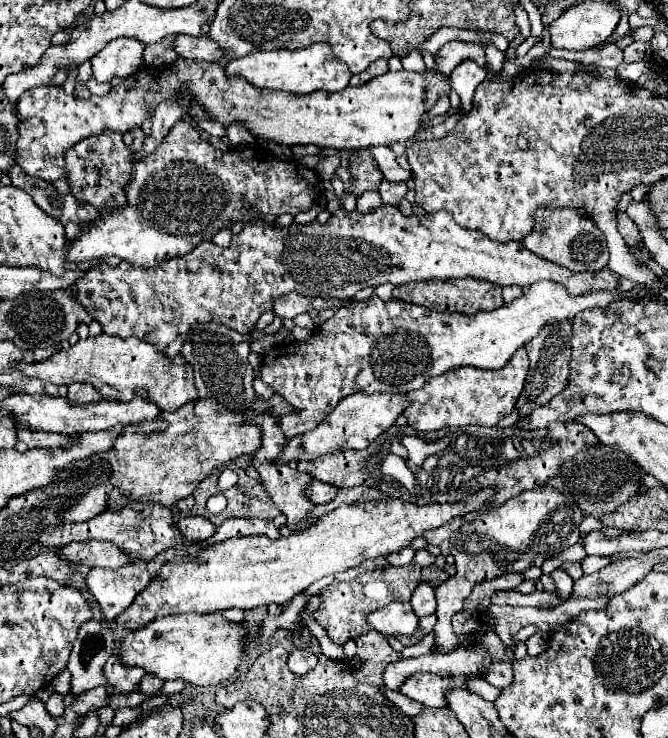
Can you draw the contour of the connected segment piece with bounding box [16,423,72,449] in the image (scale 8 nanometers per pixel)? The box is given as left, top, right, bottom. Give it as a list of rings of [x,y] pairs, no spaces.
[[[16,423],[16,433],[18,439],[24,441],[30,449],[32,447],[66,447],[72,443],[72,437],[66,435],[56,435],[56,433],[44,433],[44,431],[32,431],[28,427],[20,427],[20,423]]]

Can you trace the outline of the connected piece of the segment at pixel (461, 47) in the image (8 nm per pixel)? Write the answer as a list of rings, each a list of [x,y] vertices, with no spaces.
[[[450,41],[444,47],[438,49],[438,53],[434,55],[434,61],[438,65],[438,71],[450,75],[452,69],[464,61],[464,59],[474,59],[476,63],[480,63],[482,67],[486,67],[486,59],[484,59],[484,49],[476,47],[472,43],[464,43],[464,41]]]

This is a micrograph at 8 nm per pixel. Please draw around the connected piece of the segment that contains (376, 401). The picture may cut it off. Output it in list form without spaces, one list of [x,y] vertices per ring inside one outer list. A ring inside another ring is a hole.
[[[392,393],[348,395],[334,407],[334,411],[314,431],[286,439],[280,455],[276,457],[276,463],[316,459],[320,455],[326,455],[338,449],[366,449],[380,433],[384,433],[396,421],[396,417],[404,411],[406,405],[408,401],[404,395],[392,395]]]

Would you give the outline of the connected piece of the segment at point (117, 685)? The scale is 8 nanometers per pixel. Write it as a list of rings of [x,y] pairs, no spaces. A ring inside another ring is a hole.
[[[112,655],[108,659],[108,663],[104,665],[104,677],[108,681],[108,685],[114,689],[114,693],[132,693],[136,683],[144,677],[144,671],[140,667],[124,667],[116,655]]]

